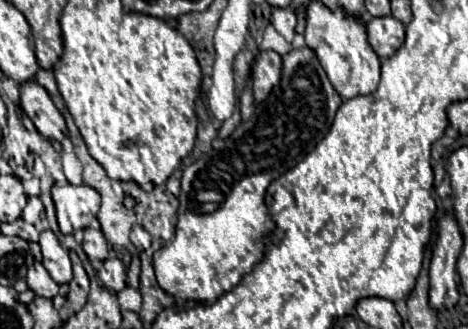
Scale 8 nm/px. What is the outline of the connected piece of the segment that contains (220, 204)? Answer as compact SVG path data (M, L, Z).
M291 50L283 56L281 82L277 88L273 88L265 102L257 104L255 114L247 122L239 124L239 128L225 140L223 150L211 150L183 170L175 238L153 254L157 282L167 294L211 304L221 294L237 286L243 274L247 274L257 264L257 258L261 258L261 242L257 242L257 238L261 238L261 234L273 226L269 210L265 210L265 190L269 182L293 168L313 146L317 146L317 142L321 142L321 138L325 138L339 104L341 98L333 90L313 50Z

